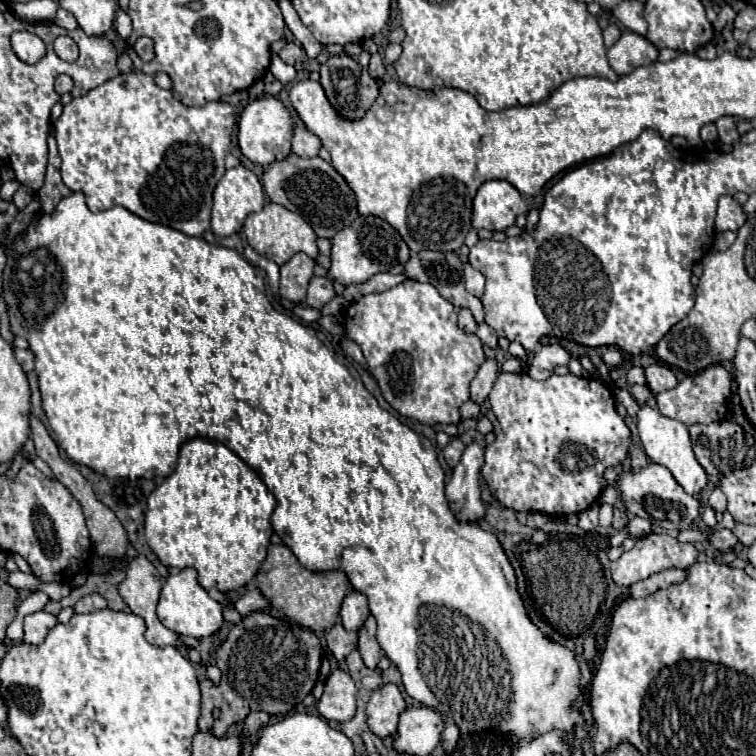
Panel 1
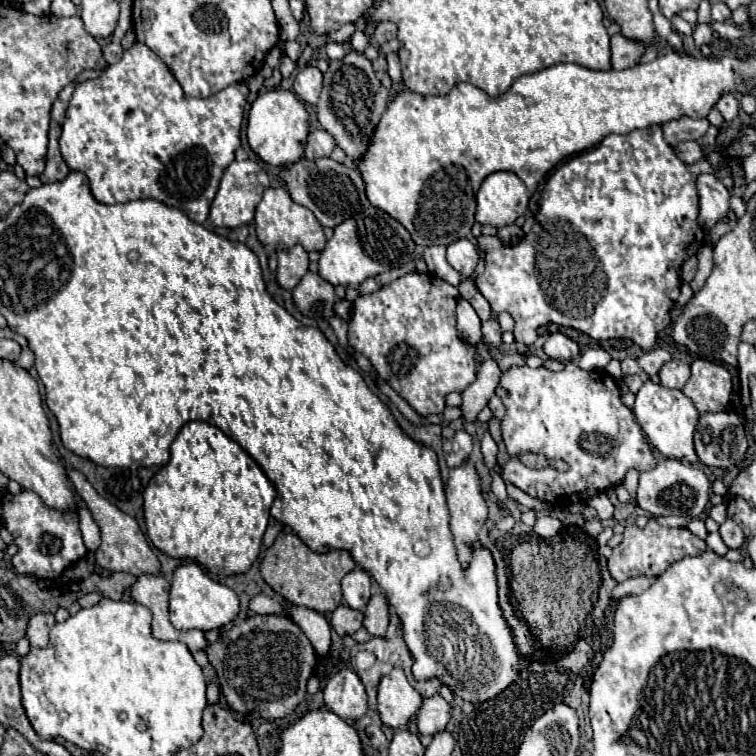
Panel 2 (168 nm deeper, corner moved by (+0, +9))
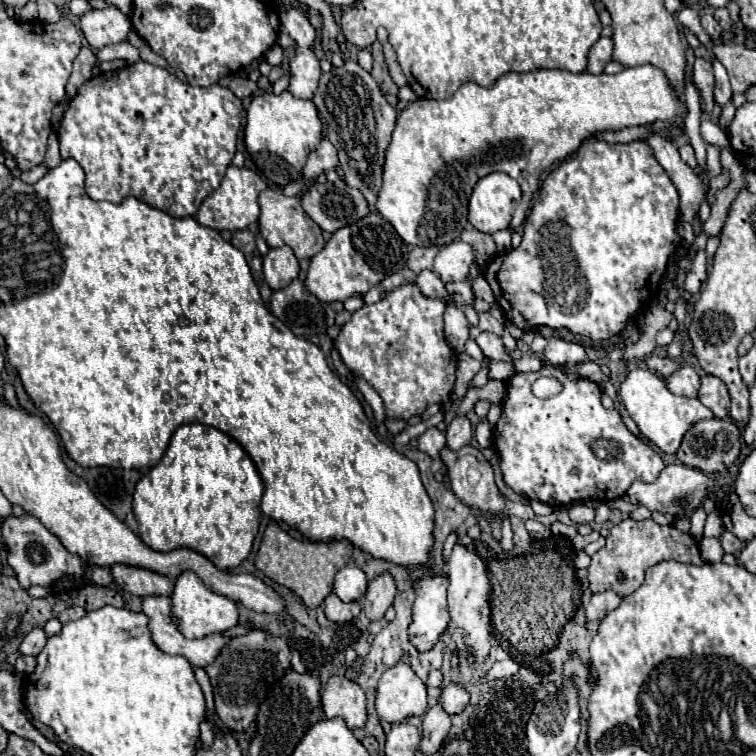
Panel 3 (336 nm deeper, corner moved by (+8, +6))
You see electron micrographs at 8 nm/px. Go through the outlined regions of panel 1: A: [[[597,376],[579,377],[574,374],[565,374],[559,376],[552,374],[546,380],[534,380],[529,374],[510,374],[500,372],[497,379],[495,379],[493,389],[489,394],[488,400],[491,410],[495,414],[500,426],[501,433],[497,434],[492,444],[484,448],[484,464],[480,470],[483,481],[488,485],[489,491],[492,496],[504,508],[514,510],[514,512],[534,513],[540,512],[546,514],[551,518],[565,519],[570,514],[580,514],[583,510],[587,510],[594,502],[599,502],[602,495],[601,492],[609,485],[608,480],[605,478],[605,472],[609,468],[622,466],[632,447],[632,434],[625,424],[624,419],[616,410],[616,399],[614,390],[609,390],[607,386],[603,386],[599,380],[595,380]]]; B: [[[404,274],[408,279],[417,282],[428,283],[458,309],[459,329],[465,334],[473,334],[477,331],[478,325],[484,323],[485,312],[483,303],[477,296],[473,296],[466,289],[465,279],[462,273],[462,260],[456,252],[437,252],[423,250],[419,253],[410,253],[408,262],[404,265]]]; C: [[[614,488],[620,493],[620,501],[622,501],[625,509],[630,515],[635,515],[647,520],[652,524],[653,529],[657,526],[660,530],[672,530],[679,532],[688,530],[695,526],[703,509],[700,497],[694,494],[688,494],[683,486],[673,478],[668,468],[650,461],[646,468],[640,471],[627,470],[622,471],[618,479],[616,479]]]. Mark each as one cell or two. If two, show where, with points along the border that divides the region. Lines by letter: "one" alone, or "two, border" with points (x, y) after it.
A: one
B: two, border (459, 310), (462, 307), (466, 307), (478, 324)
C: one

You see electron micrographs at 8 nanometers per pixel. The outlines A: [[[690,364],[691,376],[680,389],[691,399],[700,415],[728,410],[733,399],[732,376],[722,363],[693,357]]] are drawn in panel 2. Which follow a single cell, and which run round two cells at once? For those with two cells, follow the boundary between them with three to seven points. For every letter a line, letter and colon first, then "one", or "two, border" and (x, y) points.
A: one

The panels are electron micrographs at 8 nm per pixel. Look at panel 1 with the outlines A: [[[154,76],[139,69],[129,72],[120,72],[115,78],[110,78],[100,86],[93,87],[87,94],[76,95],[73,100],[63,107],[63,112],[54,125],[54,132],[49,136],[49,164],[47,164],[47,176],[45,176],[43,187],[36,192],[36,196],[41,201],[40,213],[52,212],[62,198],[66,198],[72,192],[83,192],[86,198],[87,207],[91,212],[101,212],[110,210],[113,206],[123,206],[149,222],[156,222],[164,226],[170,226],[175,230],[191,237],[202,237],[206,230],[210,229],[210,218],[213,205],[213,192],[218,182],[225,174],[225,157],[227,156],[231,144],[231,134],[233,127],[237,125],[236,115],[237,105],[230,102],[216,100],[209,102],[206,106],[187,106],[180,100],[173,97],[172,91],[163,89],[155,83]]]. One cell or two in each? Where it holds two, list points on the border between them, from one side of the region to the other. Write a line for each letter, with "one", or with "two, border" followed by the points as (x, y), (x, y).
A: two, border (54, 132), (53, 135), (60, 157), (59, 173), (62, 181), (72, 191)

